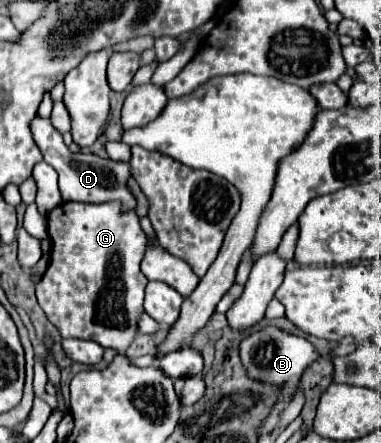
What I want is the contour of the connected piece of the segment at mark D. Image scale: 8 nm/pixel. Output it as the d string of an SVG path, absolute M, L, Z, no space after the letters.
M33 119L31 133L37 143L37 147L43 153L43 159L55 167L59 173L59 191L63 201L79 201L79 203L109 203L119 201L121 211L133 211L137 209L137 199L127 187L127 181L131 177L131 165L123 161L113 161L107 157L99 157L93 153L71 153L69 147L63 143L61 135L53 129L49 119Z

